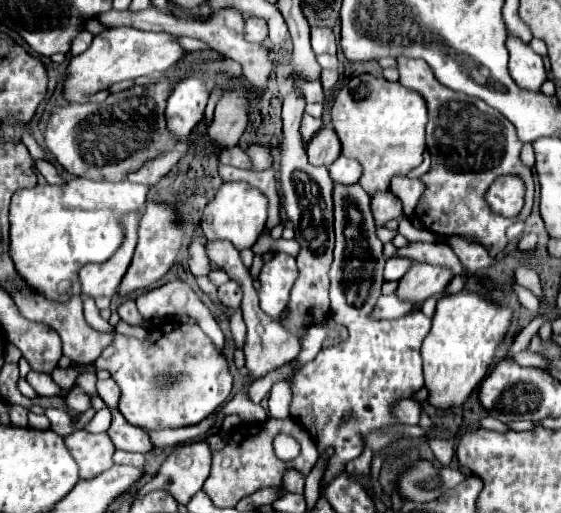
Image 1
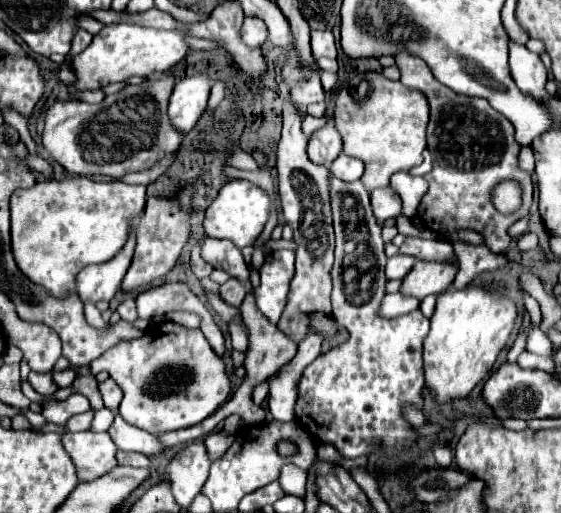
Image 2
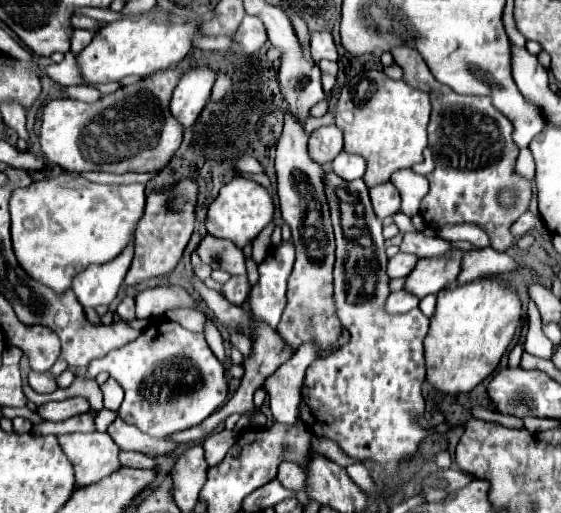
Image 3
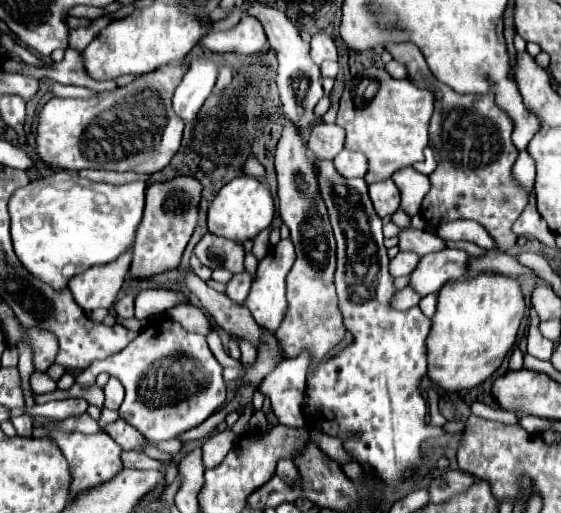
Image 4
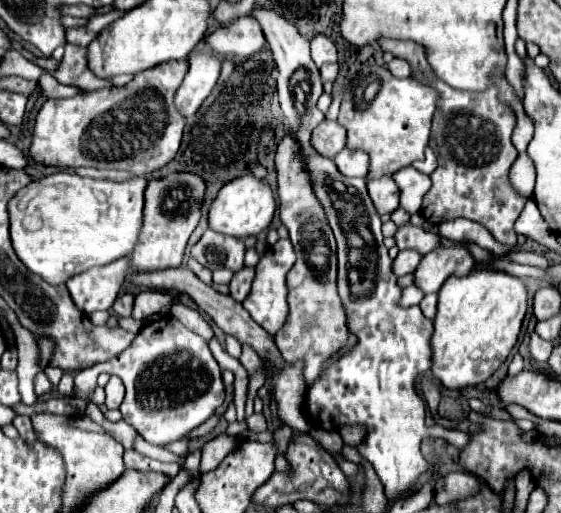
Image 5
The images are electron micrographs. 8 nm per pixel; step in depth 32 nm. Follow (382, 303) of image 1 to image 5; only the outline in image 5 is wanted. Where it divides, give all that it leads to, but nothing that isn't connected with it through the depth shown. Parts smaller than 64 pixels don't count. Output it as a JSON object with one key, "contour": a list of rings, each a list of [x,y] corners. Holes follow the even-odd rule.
{"contour":[[[408,286],[408,288],[404,288],[404,294],[402,294],[402,298],[400,298],[400,304],[404,304],[404,306],[420,304],[422,298],[424,298],[424,292],[420,292],[420,288]]]}

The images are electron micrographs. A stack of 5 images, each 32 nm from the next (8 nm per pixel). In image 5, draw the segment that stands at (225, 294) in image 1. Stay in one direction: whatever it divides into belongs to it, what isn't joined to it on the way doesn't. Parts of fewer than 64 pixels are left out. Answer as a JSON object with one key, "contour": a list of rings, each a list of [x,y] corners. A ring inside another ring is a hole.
{"contour":[[[244,266],[240,272],[234,274],[234,278],[230,282],[230,296],[236,302],[242,302],[250,294],[250,286],[252,286],[252,280],[254,280],[254,272],[256,272],[256,268]]]}

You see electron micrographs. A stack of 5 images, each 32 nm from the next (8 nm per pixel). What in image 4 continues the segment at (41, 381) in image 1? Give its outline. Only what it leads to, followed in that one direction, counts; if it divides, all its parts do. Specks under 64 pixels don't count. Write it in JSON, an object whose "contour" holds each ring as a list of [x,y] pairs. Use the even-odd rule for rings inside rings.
{"contour":[[[36,372],[36,374],[32,374],[32,380],[30,380],[30,382],[32,382],[32,390],[34,390],[36,394],[52,392],[52,390],[56,388],[54,380],[50,380],[46,372]]]}

